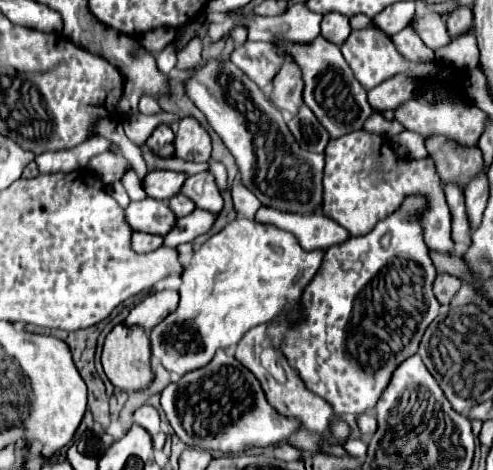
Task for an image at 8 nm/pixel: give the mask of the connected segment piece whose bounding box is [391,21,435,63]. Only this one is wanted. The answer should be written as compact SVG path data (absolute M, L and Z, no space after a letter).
M411 21L405 29L401 29L399 33L395 33L391 39L395 41L397 49L399 49L407 59L411 59L413 63L417 63L417 61L427 61L427 59L433 59L433 57L435 57L433 53L427 53L427 47L423 47L423 41L419 39L419 35L417 35L415 29L413 29L413 21Z

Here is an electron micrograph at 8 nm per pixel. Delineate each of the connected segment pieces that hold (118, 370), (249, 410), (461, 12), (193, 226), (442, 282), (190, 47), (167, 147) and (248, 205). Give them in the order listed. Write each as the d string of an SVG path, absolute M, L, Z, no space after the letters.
M119 323L111 329L111 333L105 339L103 353L101 353L101 363L103 363L105 375L109 377L109 381L115 387L119 387L123 391L129 391L129 389L137 391L137 389L147 387L153 381L153 371L149 367L149 357L151 357L149 337L147 337L145 329L143 327L127 327L125 323Z
M217 351L207 367L191 371L169 385L161 393L161 407L185 445L217 449L223 453L277 445L299 429L295 419L285 419L267 403L255 375L227 351Z
M467 5L455 9L449 17L447 17L447 31L451 37L459 37L467 31L471 31L473 27L473 13L469 11Z
M195 209L191 215L177 219L175 229L165 235L165 245L167 247L177 247L181 243L191 243L199 235L207 233L213 227L215 221L217 221L217 213Z
M441 273L441 275L437 275L437 279L433 283L433 293L441 305L449 305L449 301L455 297L459 287L461 287L459 279L455 279L453 275Z
M195 37L187 43L187 47L183 51L177 53L175 69L181 73L187 73L187 71L193 71L195 67L199 67L199 63L201 63L201 39Z
M159 125L147 139L147 145L161 157L173 157L173 131L169 125Z
M236 183L231 189L233 204L237 212L244 214L248 219L255 221L255 213L261 206L260 201L246 187L239 187Z

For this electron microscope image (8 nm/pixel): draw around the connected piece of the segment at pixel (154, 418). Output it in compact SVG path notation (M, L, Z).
M143 405L143 407L139 407L139 409L135 411L133 419L135 419L137 425L141 425L143 429L149 431L149 435L153 437L153 447L155 447L155 451L161 451L163 445L165 445L167 435L161 431L161 421L159 421L157 409L151 407L151 405Z

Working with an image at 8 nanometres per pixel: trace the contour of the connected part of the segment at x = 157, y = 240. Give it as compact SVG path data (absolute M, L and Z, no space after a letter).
M135 231L133 233L133 249L137 253L149 253L149 251L155 251L157 247L163 245L163 237L159 235L151 235L151 233L139 233Z

